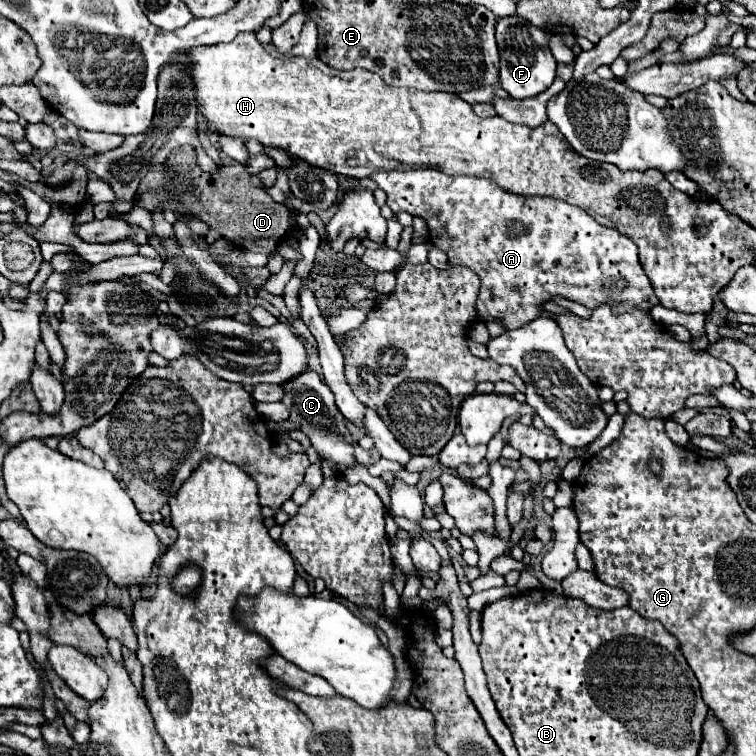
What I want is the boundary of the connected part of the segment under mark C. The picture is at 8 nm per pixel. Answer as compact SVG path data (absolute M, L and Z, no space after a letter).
M307 370L305 374L299 374L299 378L293 378L289 382L283 384L285 390L285 398L283 404L289 406L291 410L291 422L297 422L301 426L301 430L309 436L313 448L325 458L337 464L337 470L345 472L349 464L355 464L355 456L353 456L353 446L347 442L351 440L351 434L347 430L345 418L343 414L337 410L335 406L335 398L333 392L323 384L321 376L317 372Z

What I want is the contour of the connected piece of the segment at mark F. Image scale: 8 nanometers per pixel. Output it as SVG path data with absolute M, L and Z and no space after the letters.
M509 16L509 18L499 18L497 22L497 44L499 44L499 58L501 58L501 68L499 68L499 86L515 100L525 100L533 98L541 92L545 92L553 80L555 80L555 68L557 62L547 48L547 32L529 26L523 18Z

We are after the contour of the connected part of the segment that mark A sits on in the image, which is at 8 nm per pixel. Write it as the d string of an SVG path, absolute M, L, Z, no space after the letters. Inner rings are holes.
M433 168L395 172L381 170L373 174L371 180L375 180L377 186L385 190L387 206L395 214L409 212L411 216L419 216L427 222L431 242L449 256L451 264L465 266L477 272L477 276L481 278L481 288L475 310L481 322L495 320L501 322L505 330L521 328L523 324L535 320L543 312L543 304L547 304L555 296L579 302L589 310L595 310L601 304L611 304L611 308L619 314L635 308L649 312L653 306L659 304L651 282L639 264L635 242L615 228L605 228L597 224L585 210L577 206L551 198L517 198L515 194L505 194L505 190L497 190L489 180L473 176L451 178ZM617 278L625 280L625 290L621 294L605 294L605 282Z

